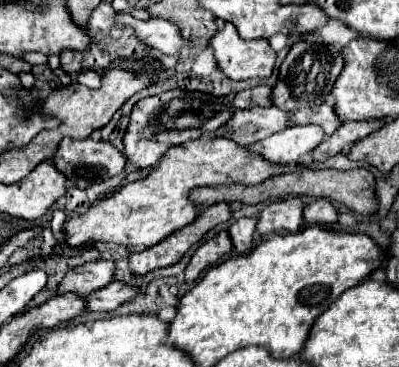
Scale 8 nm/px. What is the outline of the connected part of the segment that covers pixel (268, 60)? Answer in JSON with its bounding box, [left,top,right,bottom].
[210,23,276,81]

